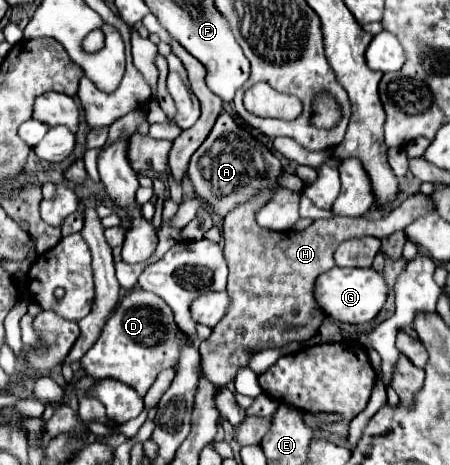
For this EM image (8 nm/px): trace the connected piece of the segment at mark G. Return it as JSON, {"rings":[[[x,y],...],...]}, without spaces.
{"rings":[[[334,267],[332,271],[326,271],[318,279],[316,299],[320,299],[320,305],[324,307],[324,311],[328,311],[330,319],[348,323],[348,325],[358,325],[358,323],[372,321],[384,309],[384,303],[388,299],[388,285],[386,285],[384,273],[376,271],[372,267],[368,267],[368,269]]]}

